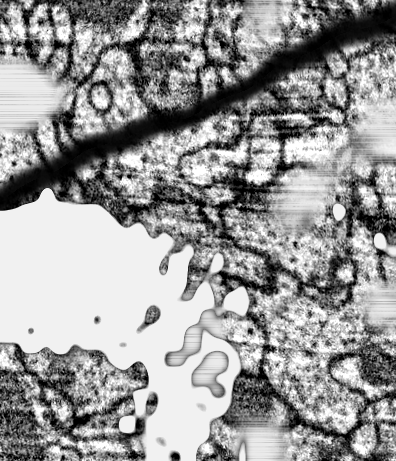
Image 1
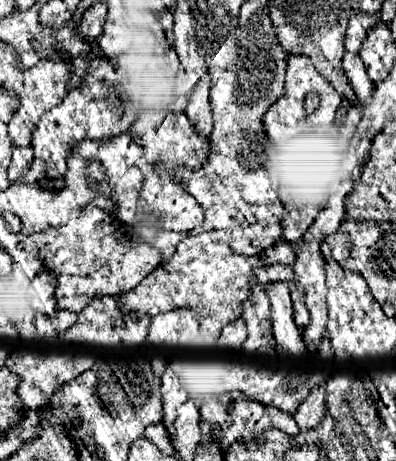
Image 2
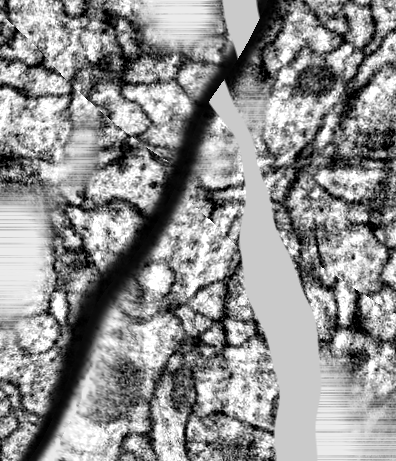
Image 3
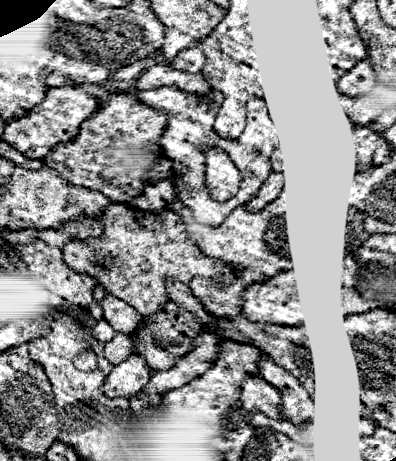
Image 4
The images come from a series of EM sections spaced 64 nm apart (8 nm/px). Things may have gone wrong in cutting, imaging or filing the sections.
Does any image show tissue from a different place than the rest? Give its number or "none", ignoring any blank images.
none

